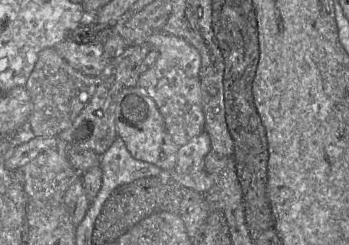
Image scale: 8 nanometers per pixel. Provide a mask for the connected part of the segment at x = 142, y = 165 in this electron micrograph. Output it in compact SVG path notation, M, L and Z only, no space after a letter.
M118 134L109 149L99 156L102 184L98 194L90 202L85 217L90 217L92 223L95 223L103 204L116 188L137 179L163 174L163 171L156 165L135 159Z

